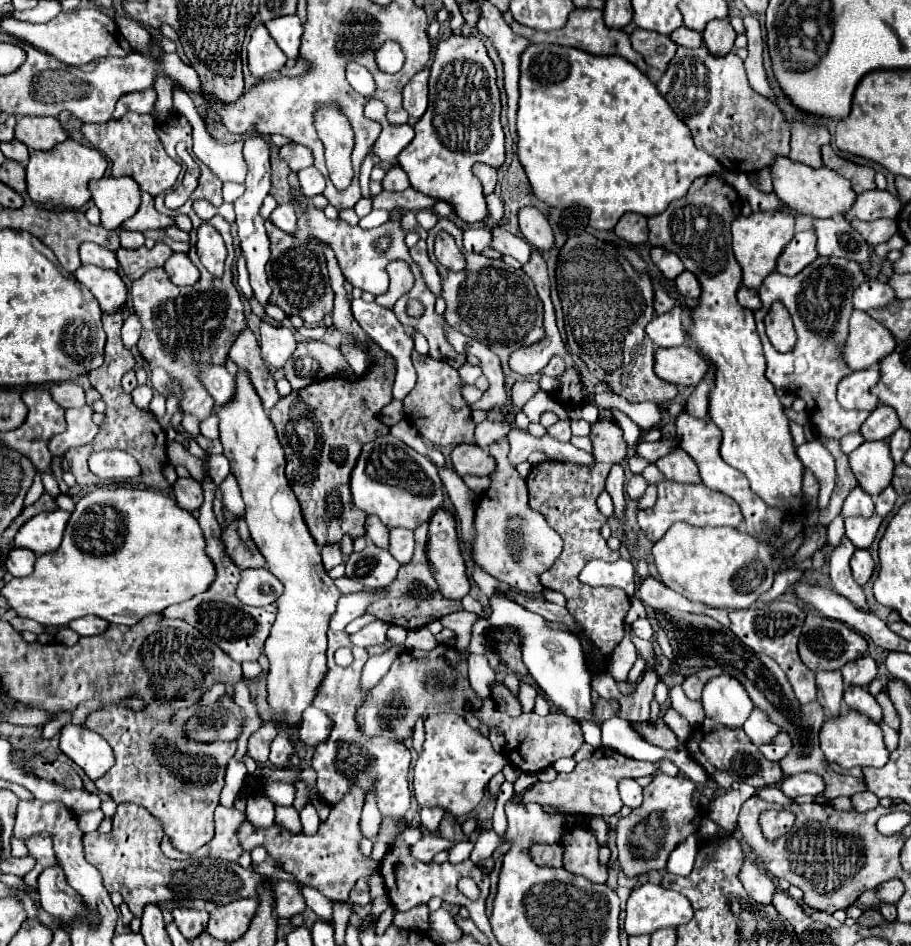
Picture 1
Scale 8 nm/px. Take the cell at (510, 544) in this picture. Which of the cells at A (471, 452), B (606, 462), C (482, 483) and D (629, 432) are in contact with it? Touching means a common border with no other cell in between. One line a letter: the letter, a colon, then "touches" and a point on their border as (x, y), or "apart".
A: touches (494, 459)
B: touches (551, 528)
C: touches (488, 486)
D: apart

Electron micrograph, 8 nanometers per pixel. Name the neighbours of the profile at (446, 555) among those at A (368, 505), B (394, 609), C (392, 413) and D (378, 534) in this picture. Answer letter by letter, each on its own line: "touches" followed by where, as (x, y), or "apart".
A: touches (432, 514)
B: touches (432, 572)
C: apart
D: apart

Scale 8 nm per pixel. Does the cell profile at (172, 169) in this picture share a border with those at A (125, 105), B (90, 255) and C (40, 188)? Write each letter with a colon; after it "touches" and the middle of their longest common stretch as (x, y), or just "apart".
A: touches (132, 111)
B: apart
C: touches (99, 152)

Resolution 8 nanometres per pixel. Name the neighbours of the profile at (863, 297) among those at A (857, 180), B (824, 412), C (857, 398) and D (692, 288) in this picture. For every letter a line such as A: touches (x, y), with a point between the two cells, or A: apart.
A: apart
B: touches (853, 293)
C: apart
D: apart

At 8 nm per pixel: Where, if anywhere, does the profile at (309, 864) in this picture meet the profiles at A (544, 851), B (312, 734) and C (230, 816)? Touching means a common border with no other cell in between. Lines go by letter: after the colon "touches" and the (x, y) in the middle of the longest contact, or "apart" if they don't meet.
A: apart
B: apart
C: touches (237, 837)

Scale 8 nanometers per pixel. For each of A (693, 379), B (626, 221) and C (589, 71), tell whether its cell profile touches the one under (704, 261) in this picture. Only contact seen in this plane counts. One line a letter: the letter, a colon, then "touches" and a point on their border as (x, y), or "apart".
A: touches (695, 348)
B: touches (648, 231)
C: touches (686, 194)

